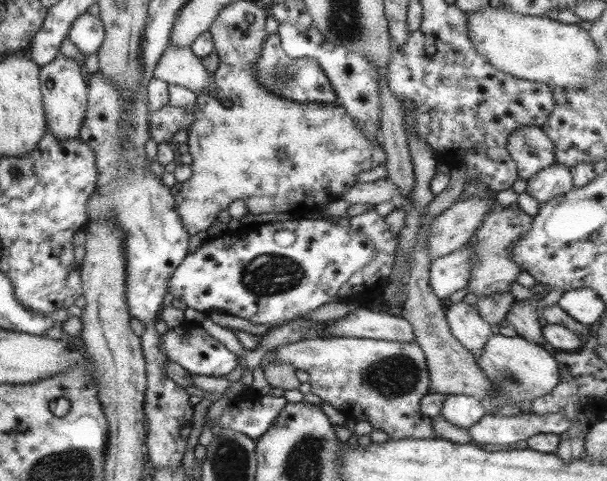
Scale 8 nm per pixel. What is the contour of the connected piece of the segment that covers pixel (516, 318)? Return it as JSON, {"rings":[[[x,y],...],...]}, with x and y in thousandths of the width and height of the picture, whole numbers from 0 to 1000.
{"rings":[[[878,622],[858,624],[860,630],[842,632],[840,644],[834,651],[832,665],[837,674],[843,674],[848,690],[857,703],[867,705],[870,711],[896,719],[909,736],[913,726],[906,726],[895,705],[886,657],[881,644]]]}

